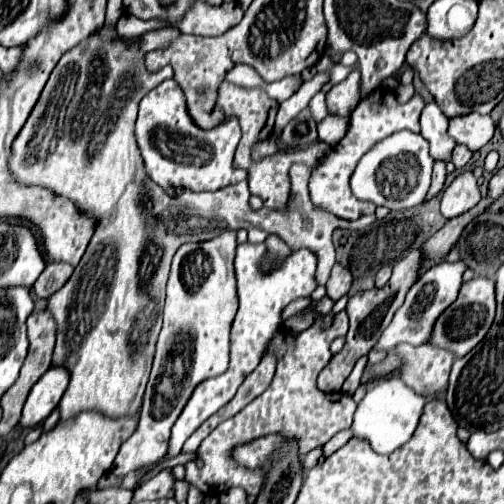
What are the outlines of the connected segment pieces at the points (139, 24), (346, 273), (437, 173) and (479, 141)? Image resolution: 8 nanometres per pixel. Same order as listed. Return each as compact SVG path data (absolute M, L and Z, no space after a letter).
M122 14L116 24L116 30L118 30L120 38L134 38L134 36L140 36L144 32L150 32L150 30L156 30L162 26L166 26L166 24L160 20L140 20L132 14Z
M336 264L332 268L330 280L326 282L326 294L332 300L338 300L344 294L348 294L350 286L352 286L352 272L350 272L350 268L348 266L342 266L342 264Z
M435 161L432 172L432 186L430 186L430 192L428 192L428 198L436 196L442 186L444 186L444 180L446 180L446 164L442 161Z
M464 114L464 116L454 116L450 120L450 136L458 142L468 146L472 152L480 150L488 140L492 138L496 126L490 116L482 114Z

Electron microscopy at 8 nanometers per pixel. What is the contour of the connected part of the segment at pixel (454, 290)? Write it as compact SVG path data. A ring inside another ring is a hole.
M440 262L440 264L434 264L406 294L406 300L404 304L396 310L390 326L382 332L380 340L376 342L374 348L378 350L392 350L396 344L400 342L408 342L412 346L420 346L428 340L428 334L432 330L432 322L438 318L438 314L442 314L458 296L458 290L460 290L460 284L462 284L462 274L464 274L466 266L464 262Z

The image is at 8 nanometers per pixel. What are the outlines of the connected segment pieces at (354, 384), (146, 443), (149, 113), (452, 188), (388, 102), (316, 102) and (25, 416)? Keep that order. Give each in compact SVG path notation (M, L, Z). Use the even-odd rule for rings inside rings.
M362 356L356 362L350 376L345 380L341 392L348 395L353 395L354 392L358 389L361 383L361 377L364 371L364 368L367 364L367 356Z
M224 232L212 240L198 244L182 244L172 260L172 270L166 286L166 304L164 304L164 326L156 344L156 358L150 372L150 380L144 394L142 416L136 432L122 444L112 472L116 476L126 476L128 472L142 468L146 464L156 464L164 458L164 450L168 448L168 436L176 418L180 416L184 404L188 402L192 390L200 380L218 376L228 368L228 334L232 326L232 318L236 314L238 296L236 296L236 278L234 278L234 252L236 252L236 232Z
M164 80L140 100L134 138L148 178L168 196L178 196L186 190L216 190L246 180L247 172L232 166L240 136L242 132L236 116L224 118L212 130L200 128L188 114L184 92L174 80Z
M470 170L460 172L450 186L442 192L442 204L440 212L446 218L456 218L458 214L464 214L466 210L474 208L480 202L482 194L478 188L478 182Z
M380 86L366 100L360 100L360 104L356 106L356 110L350 114L350 128L348 128L346 136L340 140L340 146L334 148L320 162L320 166L312 172L312 178L310 178L310 196L312 196L312 202L346 220L356 220L361 216L374 214L376 204L362 202L362 200L354 198L352 192L350 192L350 178L352 178L352 174L356 170L356 164L360 162L360 158L374 144L378 144L380 140L392 136L394 132L398 132L398 130L418 132L420 130L418 118L420 118L420 112L422 112L424 104L426 102L418 94L414 94L410 102L398 104L396 92L390 90L390 88L386 88L386 86Z
M318 92L318 94L314 94L308 106L310 106L310 114L312 114L312 118L314 118L314 122L316 122L316 124L328 116L326 102L324 102L324 92Z
M50 368L30 390L30 396L24 404L20 426L22 428L34 428L40 422L44 422L52 410L58 406L64 390L68 386L68 372L60 368Z

